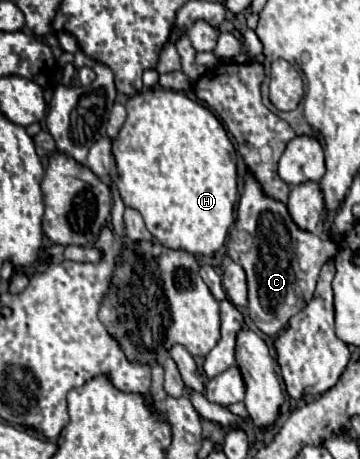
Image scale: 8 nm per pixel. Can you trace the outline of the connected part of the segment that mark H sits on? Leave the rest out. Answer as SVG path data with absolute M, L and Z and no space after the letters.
M162 87L144 89L130 97L126 111L126 121L112 145L118 167L116 187L124 205L136 209L144 217L146 229L160 241L160 245L188 251L198 257L216 253L224 245L228 229L234 223L234 203L238 199L236 151L222 123L198 101Z

